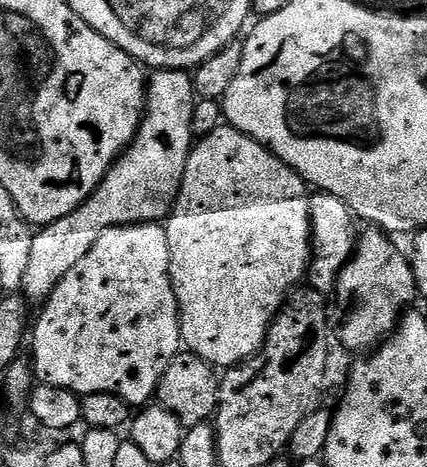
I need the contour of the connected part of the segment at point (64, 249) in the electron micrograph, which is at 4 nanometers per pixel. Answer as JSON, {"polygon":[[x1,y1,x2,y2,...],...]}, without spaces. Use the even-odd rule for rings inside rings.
{"polygon":[[159,69,150,76,147,84,147,101,143,108,143,120,139,131,135,134,135,140,127,146,127,150,115,160,115,164,109,169,109,173,97,185,97,189,87,200,73,213,61,217,57,221,40,226,31,236,33,249,29,249,29,266,25,269,25,281,21,288,22,294,28,300,46,300,48,295,61,285,65,273,97,245,97,237,114,227,132,227,135,223,159,223,166,220,175,205,175,199,179,196,179,190,183,187,185,177,185,165,191,155,193,146,193,109,197,102,195,93,195,80,186,70,169,71]]}

